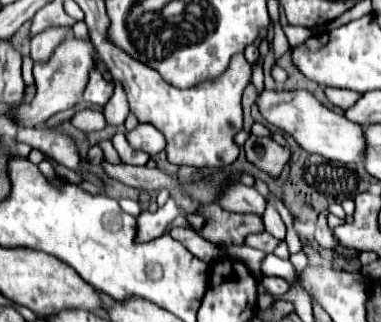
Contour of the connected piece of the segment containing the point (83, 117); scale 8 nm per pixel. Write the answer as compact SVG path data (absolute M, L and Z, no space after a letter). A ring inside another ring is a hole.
M89 109L77 113L77 115L71 119L71 123L73 123L77 129L85 131L85 133L101 131L101 129L107 127L107 121L105 121L103 113L99 113L99 111L89 111Z

